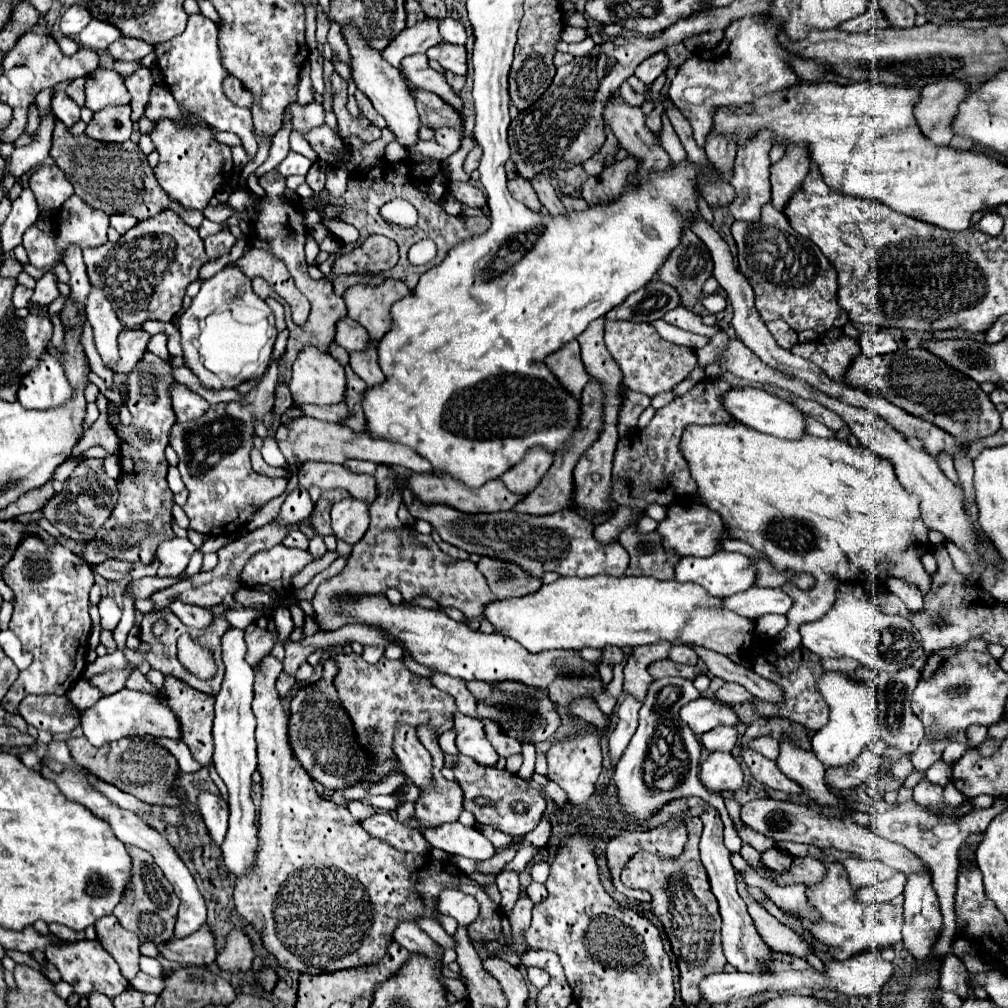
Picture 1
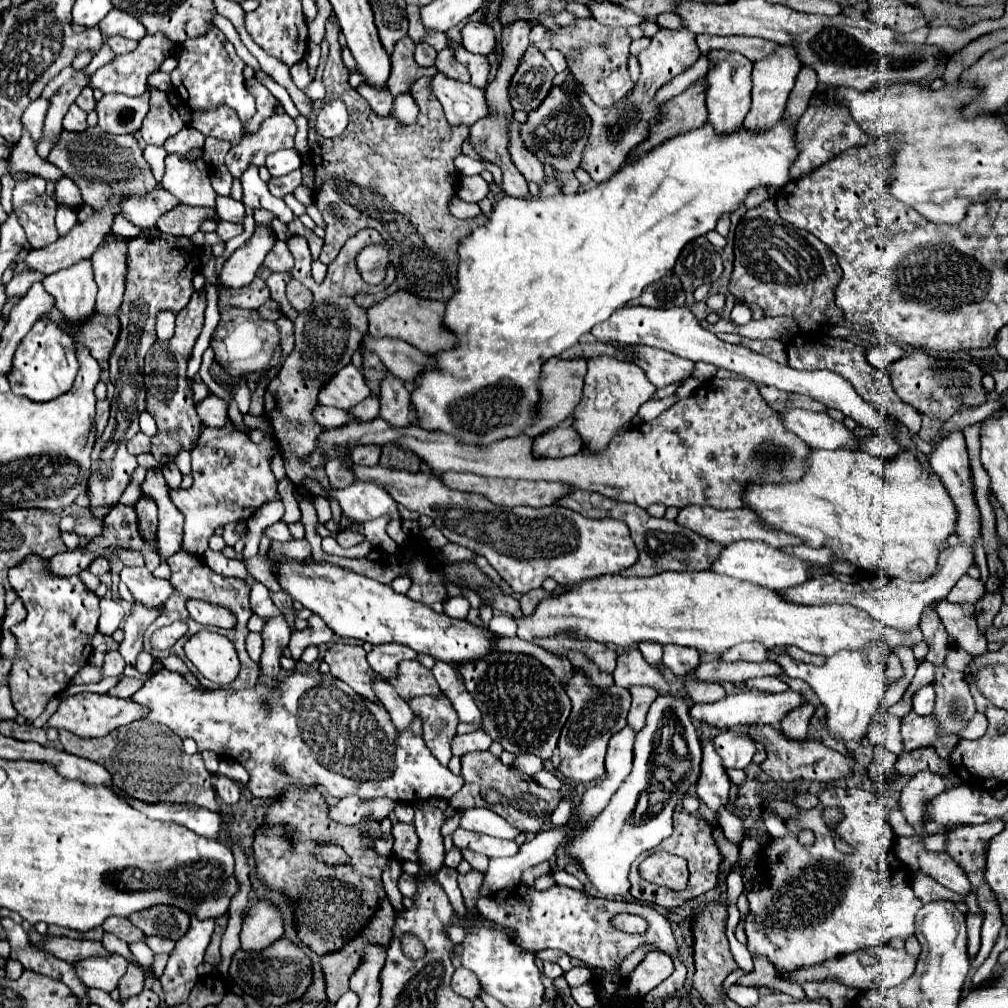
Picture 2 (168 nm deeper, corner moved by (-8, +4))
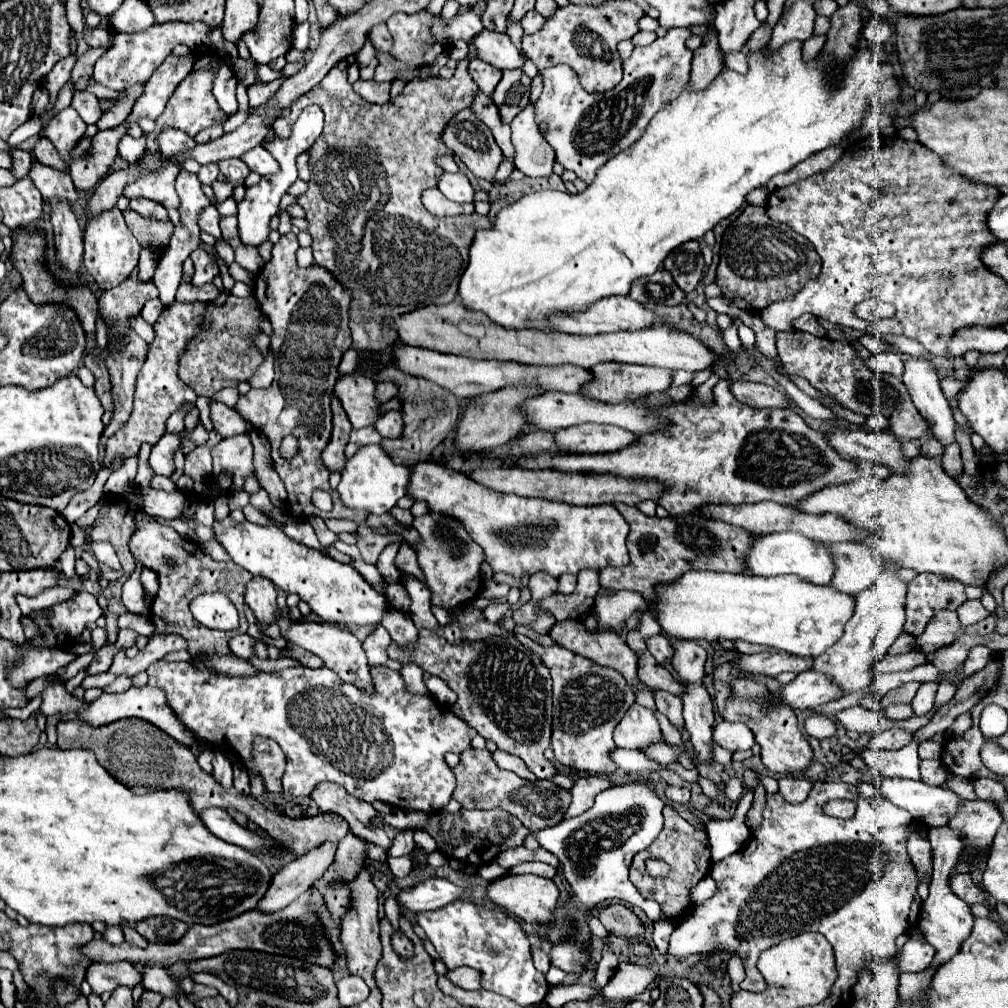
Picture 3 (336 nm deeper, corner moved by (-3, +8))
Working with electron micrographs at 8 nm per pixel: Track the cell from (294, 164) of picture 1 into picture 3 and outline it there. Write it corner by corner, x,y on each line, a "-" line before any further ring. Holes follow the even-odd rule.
263,146
251,148
251,150
245,152
241,158
247,162
247,166
249,166
253,172
259,172
261,176
279,172
279,162
277,162
277,160
271,156
271,152
267,152

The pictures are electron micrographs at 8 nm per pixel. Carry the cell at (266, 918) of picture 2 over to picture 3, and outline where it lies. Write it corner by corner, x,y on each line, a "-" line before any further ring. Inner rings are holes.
327,842
319,848
309,850
305,856
289,862
273,876
257,908
261,912
279,912
287,908
287,904
295,902
317,878
323,876
323,872
335,860
335,850
337,846

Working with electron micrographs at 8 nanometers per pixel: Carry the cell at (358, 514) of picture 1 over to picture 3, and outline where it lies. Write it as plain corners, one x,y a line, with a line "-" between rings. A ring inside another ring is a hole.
379,444
363,446
345,466
341,472
341,482
337,486
337,492
341,496
341,502
347,508
353,510
367,510
371,514
385,514
389,512
399,498
405,496
405,486
409,480
407,466
397,466
391,462
391,458
381,450

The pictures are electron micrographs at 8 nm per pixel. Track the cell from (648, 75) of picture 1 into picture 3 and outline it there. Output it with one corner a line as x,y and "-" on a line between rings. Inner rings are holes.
671,28
653,44
637,46
625,60
625,76
621,84
603,94
589,94
583,90
577,74
569,66
543,70
543,92
535,102
537,124
549,124
545,140
553,146
563,168
573,170
579,178
591,184
599,166
643,136
659,108
663,108
667,100
675,100
679,88
689,80
693,50
687,48
687,38
691,36
693,32
689,28

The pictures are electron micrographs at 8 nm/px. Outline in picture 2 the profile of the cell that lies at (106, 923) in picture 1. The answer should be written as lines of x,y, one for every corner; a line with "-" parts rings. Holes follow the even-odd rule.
130,964
128,972
122,976
122,980
118,982
118,990
120,990
120,1002
126,1002
128,998
136,996
138,992
142,992
144,988
144,972
140,966

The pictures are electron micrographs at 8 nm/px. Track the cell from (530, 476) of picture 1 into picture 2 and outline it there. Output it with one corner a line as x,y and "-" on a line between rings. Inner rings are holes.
558,426
552,428
538,438
534,438
534,452
536,456
550,456
550,458
564,458
574,456
584,450
582,436
572,426

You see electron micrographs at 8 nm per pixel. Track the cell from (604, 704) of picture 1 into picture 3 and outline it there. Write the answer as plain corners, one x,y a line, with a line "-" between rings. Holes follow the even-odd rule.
563,620
563,622
557,622
551,628
549,636
553,638
553,642
557,646
563,646
563,648
575,652
575,654
581,654
581,656
593,660
593,662
599,662
601,666
615,668
617,672
621,672
628,684
631,684
636,691
636,702
647,706
647,708
651,708
655,712
655,702
653,702
651,689
637,678
637,654
619,638
619,634
615,630
597,630
595,634
589,634
585,630
583,622
579,622
579,620

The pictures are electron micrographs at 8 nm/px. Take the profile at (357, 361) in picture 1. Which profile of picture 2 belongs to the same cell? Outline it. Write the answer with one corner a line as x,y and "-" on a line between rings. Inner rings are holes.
388,374
380,384
380,418
388,424
402,428
410,424
410,394
406,392
400,378

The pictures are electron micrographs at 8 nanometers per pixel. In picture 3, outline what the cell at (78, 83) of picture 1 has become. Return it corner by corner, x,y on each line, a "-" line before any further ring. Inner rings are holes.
75,90
71,106
79,112
79,116
81,116
87,124
95,124
95,122
101,118
101,112
99,112
99,100
97,100
93,94
89,94
89,92

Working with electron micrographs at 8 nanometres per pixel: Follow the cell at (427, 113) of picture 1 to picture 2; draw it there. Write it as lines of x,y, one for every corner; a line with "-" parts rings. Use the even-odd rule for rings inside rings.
404,36
394,44
394,52
390,54
392,72
386,86
393,99
396,99
398,94
410,92
410,86
416,82
416,78
430,77
438,71
435,66
420,67
414,62
414,46
416,44
408,36

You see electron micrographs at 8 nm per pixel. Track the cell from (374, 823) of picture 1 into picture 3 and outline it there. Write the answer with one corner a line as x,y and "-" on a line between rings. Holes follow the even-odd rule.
413,830
397,832
397,836
389,848
389,856
409,856
411,850
413,850

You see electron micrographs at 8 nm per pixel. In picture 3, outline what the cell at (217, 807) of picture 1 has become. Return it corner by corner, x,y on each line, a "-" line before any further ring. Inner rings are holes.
215,752
213,778
215,778
223,788
231,788
231,786
233,786
233,768
231,768
229,760
227,760
221,752

